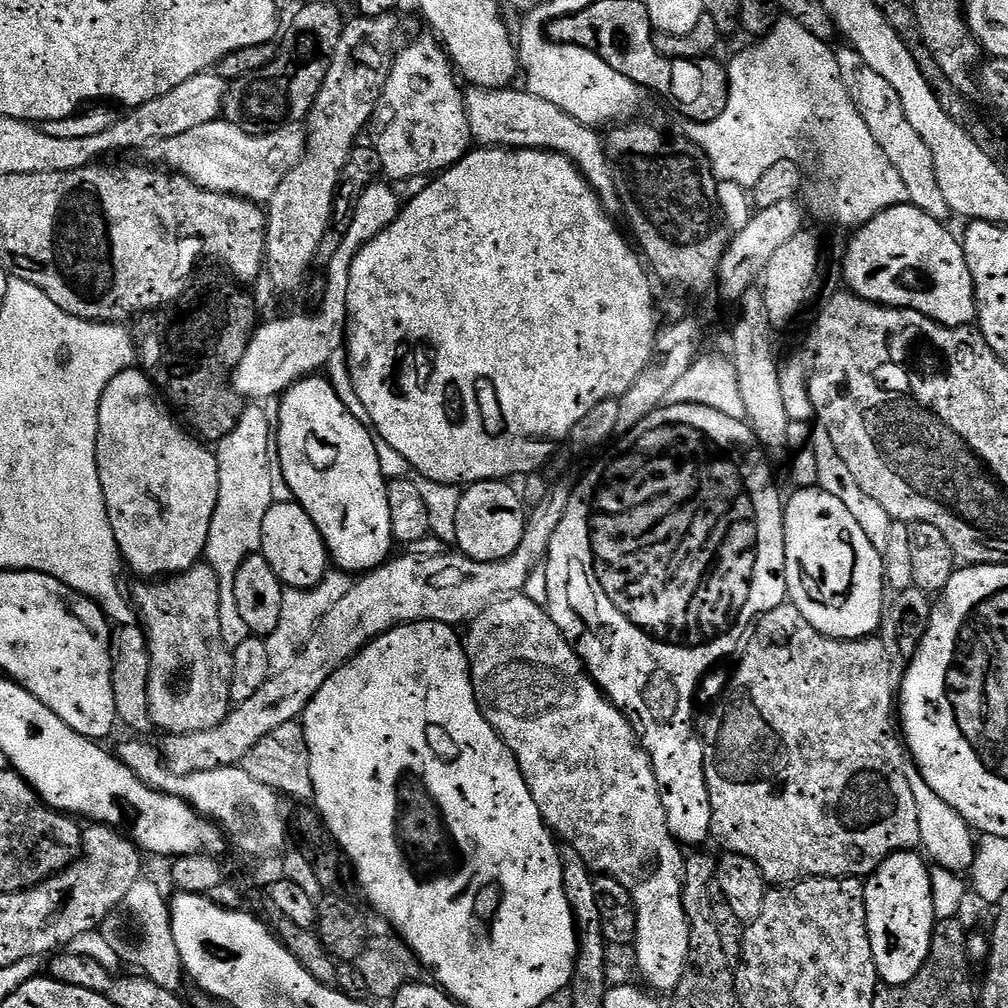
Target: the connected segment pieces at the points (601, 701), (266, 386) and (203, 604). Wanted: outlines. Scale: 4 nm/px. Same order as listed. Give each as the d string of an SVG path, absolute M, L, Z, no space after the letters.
M517 594L498 599L472 617L467 628L466 651L470 674L472 675L472 685L474 686L474 698L486 718L486 722L490 722L492 729L504 739L504 745L514 754L522 778L526 778L526 786L542 814L544 823L563 843L578 850L593 873L612 876L618 882L622 882L622 886L626 886L626 890L630 890L630 898L634 898L634 906L638 914L638 926L640 927L638 947L635 951L637 950L636 964L640 967L641 974L644 975L645 982L643 981L643 983L657 993L671 994L675 992L676 987L682 982L682 974L684 967L688 965L688 951L690 950L690 926L688 925L688 916L684 913L682 906L686 856L685 853L680 853L682 851L681 845L670 834L670 826L666 822L666 810L662 806L662 798L658 794L658 782L654 778L652 763L646 750L640 745L640 740L637 738L631 722L609 702L607 696L601 692L600 687L588 675L584 663L580 661L576 651L568 645L568 639L560 633L556 623L548 617L547 611L534 602L530 602L530 598Z
M373 182L365 186L354 201L342 234L342 243L326 266L328 289L313 311L317 312L313 316L284 316L269 324L261 323L253 332L246 354L242 354L242 362L238 362L232 373L232 386L245 401L263 402L279 397L304 377L327 369L330 358L334 358L334 354L345 347L348 324L346 290L350 288L350 266L354 266L354 258L362 246L378 238L386 226L396 221L402 207L402 200L396 197L392 189L395 187L388 182L380 183Z
M201 562L190 570L179 572L176 576L137 584L140 585L136 588L136 596L134 592L134 607L138 613L138 623L144 629L144 637L148 640L148 701L153 725L157 729L165 728L163 731L168 734L201 732L217 728L228 717L233 707L230 698L232 653L222 642L222 622L218 610L218 576L207 562Z

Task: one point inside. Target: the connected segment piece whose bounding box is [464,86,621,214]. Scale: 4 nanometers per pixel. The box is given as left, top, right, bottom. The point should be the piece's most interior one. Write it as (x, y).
(499, 117)

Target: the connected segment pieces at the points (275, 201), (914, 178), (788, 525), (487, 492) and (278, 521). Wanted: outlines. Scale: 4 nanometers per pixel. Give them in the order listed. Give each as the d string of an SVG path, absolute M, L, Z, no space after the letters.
M396 14L378 18L357 15L356 20L349 19L345 23L318 98L314 98L314 106L308 111L302 158L294 170L282 178L278 190L274 190L274 198L267 202L266 276L280 292L299 293L305 287L310 275L308 267L313 267L318 246L332 225L336 187L340 184L346 158L350 158L353 148L357 147L360 131L372 123L386 78L402 44L398 17Z
M837 47L835 54L842 82L858 114L862 114L862 122L866 122L870 134L874 134L874 142L882 146L882 154L890 158L894 170L902 174L902 183L906 185L906 190L910 194L908 203L930 214L930 218L941 222L947 221L946 218L949 219L950 213L946 197L938 186L938 174L934 174L934 154L930 154L930 146L922 142L922 137L914 131L914 126L906 122L906 110L902 110L902 102L898 99L894 86L890 86L886 78L874 74L874 70L870 70L870 66L862 62L862 54L858 54L852 48Z
M819 486L801 488L793 492L792 497L787 497L784 506L784 549L786 550L788 600L794 606L798 606L802 618L806 618L806 622L810 622L810 626L814 626L814 630L818 630L821 636L831 636L833 640L863 640L866 636L879 633L880 619L886 609L886 598L884 602L886 579L884 577L884 558L881 549L876 548L874 542L870 542L870 538L866 538L862 526L858 526L857 520L850 514L850 510L846 510L846 506L842 506L842 502L838 502L838 498L834 498L834 494L826 494Z
M479 480L463 489L456 515L455 547L470 559L482 562L503 560L514 554L522 541L526 504L521 493L504 480Z
M295 502L290 504L273 503L272 509L266 514L266 522L262 522L260 552L266 558L266 562L270 562L270 570L274 570L274 574L279 578L281 584L289 588L312 588L330 568L328 547L325 546L324 539L318 534L310 514L306 514L306 510Z

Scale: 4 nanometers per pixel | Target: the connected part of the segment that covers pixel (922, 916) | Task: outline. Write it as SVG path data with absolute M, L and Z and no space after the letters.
M916 850L896 852L893 856L886 857L882 866L878 866L876 871L867 877L864 885L864 901L877 977L885 985L910 982L910 978L914 978L914 974L918 974L918 970L922 970L926 962L932 941L932 928L937 922L934 914L934 898L931 897L930 868L925 857Z

